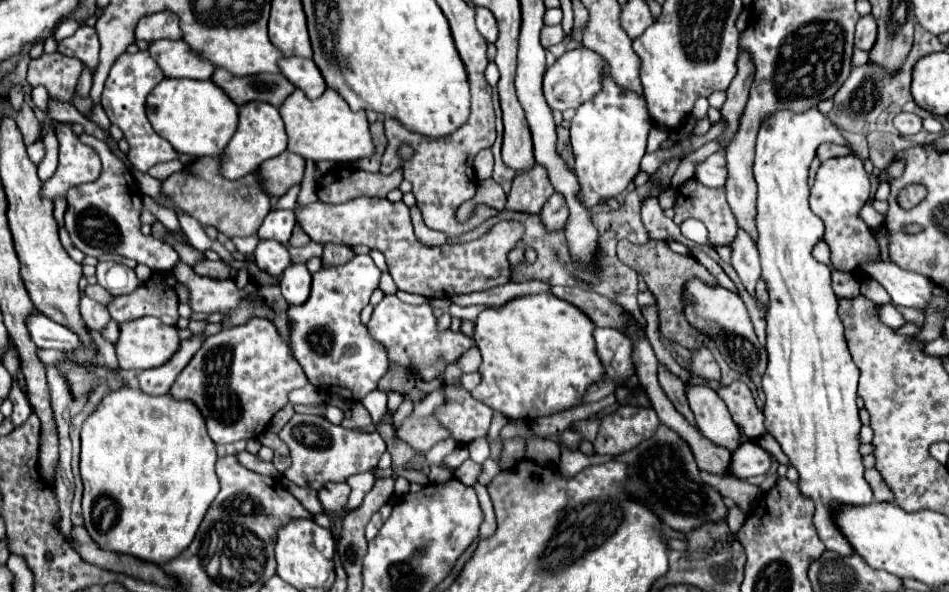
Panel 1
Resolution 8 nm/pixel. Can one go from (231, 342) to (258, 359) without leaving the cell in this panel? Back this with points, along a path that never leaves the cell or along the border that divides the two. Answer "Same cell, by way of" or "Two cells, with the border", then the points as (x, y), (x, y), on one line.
Same cell, by way of (251, 330), (267, 357)

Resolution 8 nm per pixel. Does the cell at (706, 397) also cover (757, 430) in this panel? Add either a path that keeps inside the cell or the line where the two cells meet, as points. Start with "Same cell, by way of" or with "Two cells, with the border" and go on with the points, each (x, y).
Two cells, with the border (715, 388), (718, 396), (726, 403), (732, 415), (732, 420), (741, 430), (741, 435)

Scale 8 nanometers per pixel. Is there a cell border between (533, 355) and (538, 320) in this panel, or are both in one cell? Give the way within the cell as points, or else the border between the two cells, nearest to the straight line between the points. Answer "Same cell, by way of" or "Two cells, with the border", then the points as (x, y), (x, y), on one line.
Same cell, by way of (535, 338)

